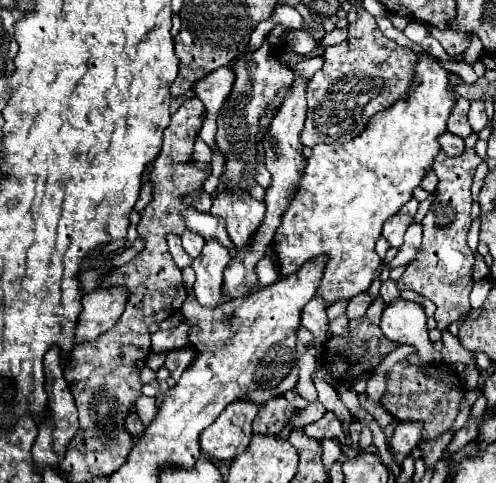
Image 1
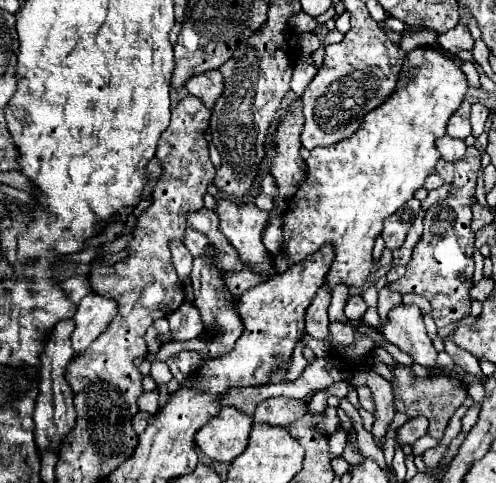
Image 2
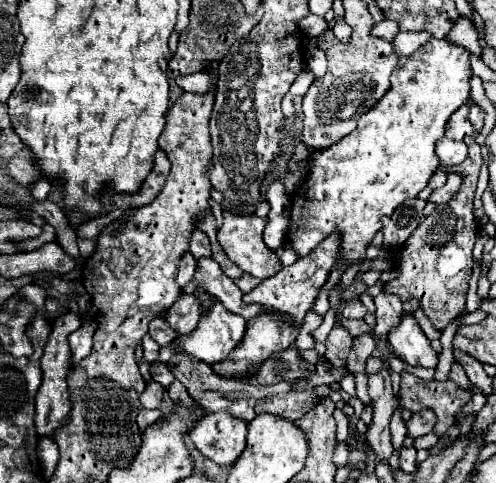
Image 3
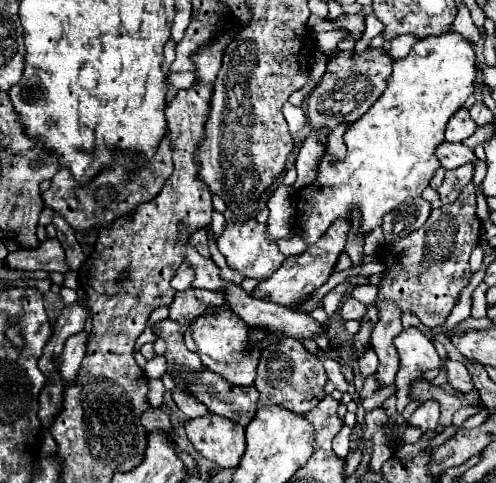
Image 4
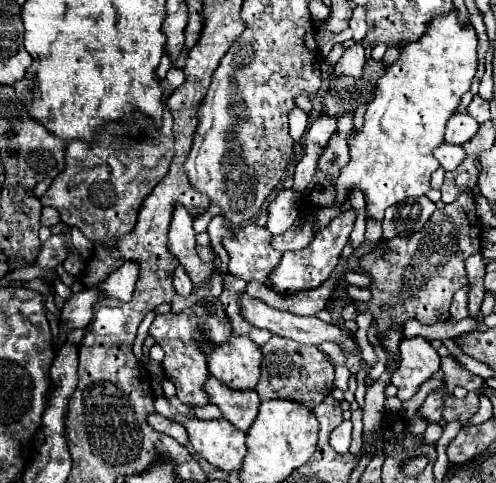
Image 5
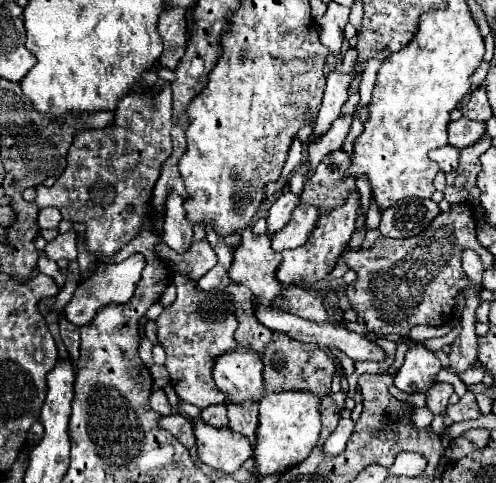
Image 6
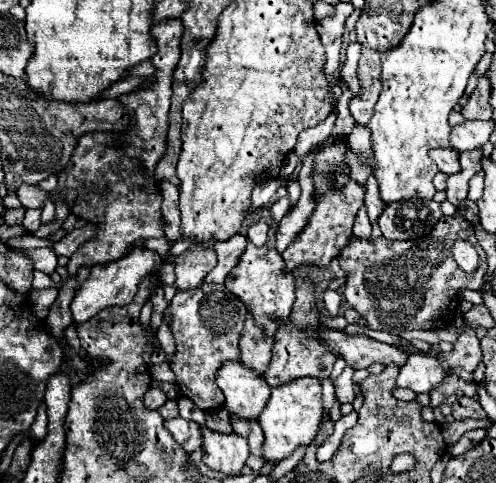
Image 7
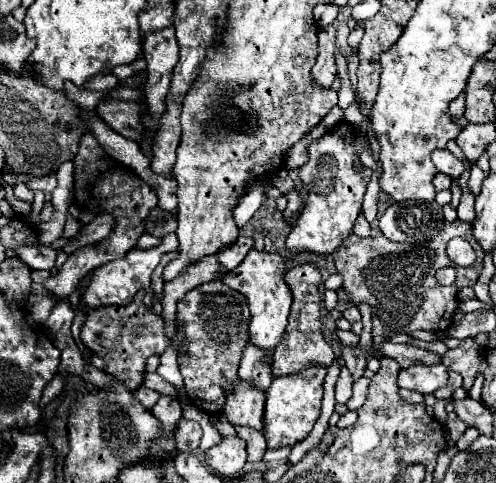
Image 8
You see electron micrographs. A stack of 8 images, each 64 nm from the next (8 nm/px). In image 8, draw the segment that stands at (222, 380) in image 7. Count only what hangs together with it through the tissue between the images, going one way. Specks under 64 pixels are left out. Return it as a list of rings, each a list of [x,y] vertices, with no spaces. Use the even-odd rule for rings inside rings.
[[[236,378],[232,384],[232,392],[228,392],[224,414],[228,416],[232,426],[240,424],[240,426],[252,426],[256,430],[262,430],[264,402],[266,402],[266,392],[260,392],[252,388],[252,384]]]

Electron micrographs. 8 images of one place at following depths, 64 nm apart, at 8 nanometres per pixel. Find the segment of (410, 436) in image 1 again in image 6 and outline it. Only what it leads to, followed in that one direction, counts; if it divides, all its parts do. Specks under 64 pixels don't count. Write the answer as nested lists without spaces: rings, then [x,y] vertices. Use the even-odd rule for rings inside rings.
[[[434,384],[428,392],[426,392],[426,408],[436,416],[442,414],[448,406],[448,398],[452,396],[452,386],[450,384]]]

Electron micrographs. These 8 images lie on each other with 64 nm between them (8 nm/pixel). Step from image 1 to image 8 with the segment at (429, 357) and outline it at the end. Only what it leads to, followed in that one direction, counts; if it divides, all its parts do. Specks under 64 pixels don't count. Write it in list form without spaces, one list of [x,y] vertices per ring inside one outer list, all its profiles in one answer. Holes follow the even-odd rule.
[[[412,364],[412,368],[400,370],[398,374],[398,386],[416,390],[420,394],[432,394],[438,388],[446,386],[448,382],[448,370],[444,364]]]

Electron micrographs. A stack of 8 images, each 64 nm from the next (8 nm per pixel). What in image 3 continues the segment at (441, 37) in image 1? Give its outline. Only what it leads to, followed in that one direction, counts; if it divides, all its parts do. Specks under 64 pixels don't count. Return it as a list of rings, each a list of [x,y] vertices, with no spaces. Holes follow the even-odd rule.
[[[458,18],[454,28],[448,32],[446,40],[452,40],[452,44],[462,44],[462,48],[468,48],[474,54],[480,54],[478,32],[474,30],[474,26],[468,18]]]

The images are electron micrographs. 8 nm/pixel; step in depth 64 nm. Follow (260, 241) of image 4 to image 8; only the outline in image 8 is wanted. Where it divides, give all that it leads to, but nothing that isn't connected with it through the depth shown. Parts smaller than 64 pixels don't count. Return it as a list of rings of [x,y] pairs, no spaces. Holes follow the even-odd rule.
[[[252,248],[246,258],[232,270],[228,272],[222,282],[230,286],[232,290],[238,290],[240,294],[246,296],[248,308],[250,308],[250,336],[252,344],[260,346],[266,352],[274,352],[274,348],[280,344],[280,338],[284,336],[284,328],[288,324],[288,314],[290,314],[290,304],[292,304],[292,292],[288,284],[284,284],[284,272],[286,264],[280,254],[276,252],[258,252]]]

